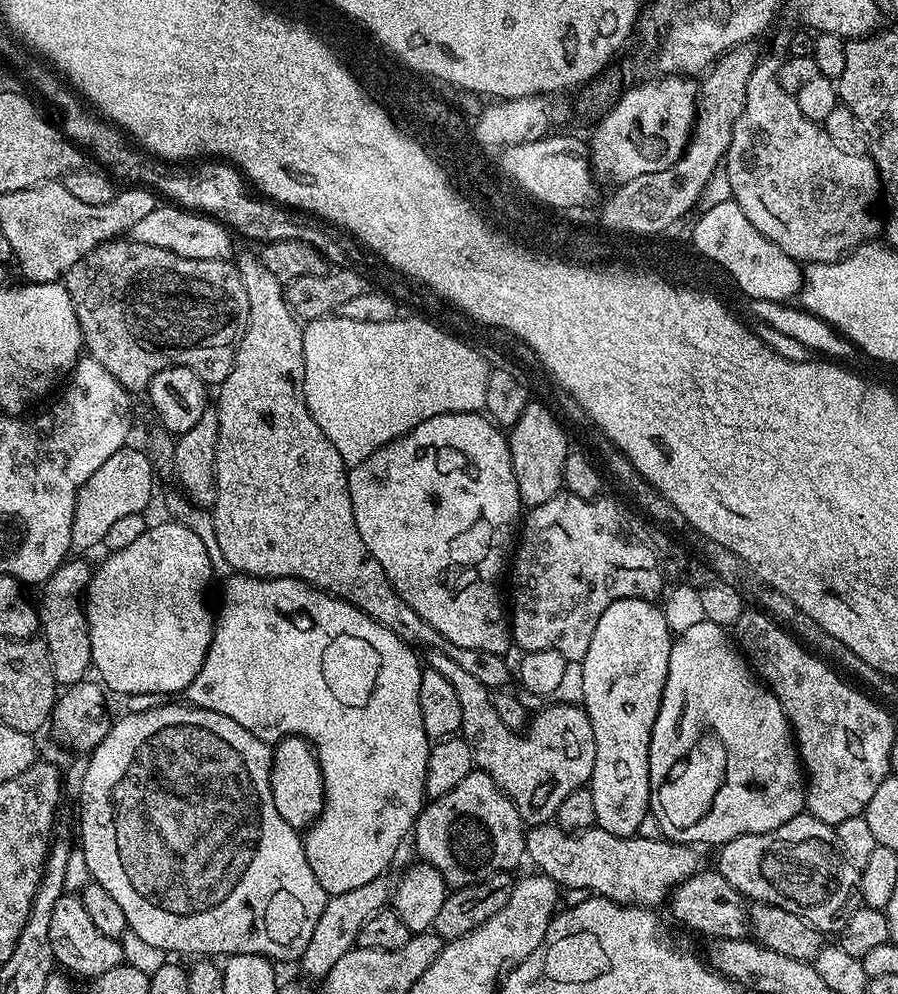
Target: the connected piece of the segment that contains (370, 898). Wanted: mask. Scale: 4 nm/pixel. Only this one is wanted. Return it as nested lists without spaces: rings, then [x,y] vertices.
[[[385,874],[374,878],[374,882],[366,882],[366,886],[358,886],[358,890],[346,890],[346,894],[329,896],[326,906],[322,910],[322,918],[318,918],[318,926],[306,942],[306,950],[302,950],[298,967],[308,976],[322,978],[334,970],[334,962],[342,958],[351,948],[357,947],[356,939],[362,926],[374,914],[385,911],[389,907],[394,889],[394,880],[391,875]]]

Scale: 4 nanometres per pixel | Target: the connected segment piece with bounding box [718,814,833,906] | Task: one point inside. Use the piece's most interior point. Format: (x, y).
(754, 865)

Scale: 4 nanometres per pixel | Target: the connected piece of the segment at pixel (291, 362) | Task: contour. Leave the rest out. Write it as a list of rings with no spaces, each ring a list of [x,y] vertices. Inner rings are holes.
[[[252,254],[252,256],[242,257],[241,260],[238,260],[238,267],[242,278],[242,287],[246,289],[246,298],[250,306],[248,328],[244,331],[244,337],[236,351],[234,366],[227,378],[219,384],[217,392],[220,393],[217,396],[215,393],[214,396],[214,410],[218,414],[218,446],[216,447],[216,501],[212,504],[210,511],[214,522],[214,534],[218,534],[218,546],[222,549],[226,562],[230,562],[233,573],[236,574],[294,578],[295,580],[305,580],[308,584],[315,585],[316,588],[323,588],[333,596],[353,604],[355,608],[360,608],[372,620],[386,626],[386,630],[398,634],[398,638],[402,638],[407,644],[413,646],[421,644],[421,649],[424,650],[440,648],[451,660],[458,662],[458,666],[462,670],[468,671],[473,678],[478,678],[478,682],[482,682],[482,686],[486,686],[490,690],[505,687],[511,676],[513,679],[514,672],[513,669],[512,672],[508,669],[508,664],[504,661],[505,657],[501,653],[459,648],[446,638],[442,638],[442,634],[438,634],[438,630],[434,630],[434,626],[430,626],[430,622],[418,618],[415,610],[400,597],[395,585],[386,574],[386,570],[382,570],[382,566],[378,566],[378,558],[374,558],[370,554],[370,550],[366,550],[366,542],[362,542],[362,534],[358,534],[358,522],[354,522],[354,510],[348,489],[349,469],[344,463],[342,454],[338,454],[338,450],[334,450],[334,442],[330,442],[330,438],[326,438],[326,434],[322,434],[322,426],[318,426],[318,422],[314,422],[314,418],[306,406],[306,398],[304,397],[304,329],[301,321],[292,313],[292,308],[286,302],[285,285],[274,274],[270,274],[270,270],[266,270],[259,255]]]

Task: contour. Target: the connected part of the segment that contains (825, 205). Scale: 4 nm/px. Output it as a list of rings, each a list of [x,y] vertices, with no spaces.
[[[761,55],[750,74],[750,82],[746,82],[746,106],[742,106],[742,114],[738,114],[738,122],[734,122],[734,134],[730,134],[730,146],[726,157],[728,188],[732,191],[729,193],[731,199],[735,200],[737,206],[742,210],[742,214],[746,214],[746,218],[750,218],[750,226],[754,226],[754,230],[758,230],[766,238],[770,238],[770,242],[774,242],[774,246],[778,246],[783,252],[790,254],[790,258],[794,258],[804,266],[829,264],[839,260],[847,253],[855,252],[863,244],[875,241],[881,235],[882,216],[881,213],[880,216],[876,213],[876,203],[879,200],[881,203],[882,200],[880,172],[871,156],[846,154],[846,150],[838,150],[838,146],[834,146],[834,142],[830,142],[830,134],[826,134],[817,121],[806,118],[806,114],[802,114],[802,110],[798,110],[795,95],[791,92],[785,92],[783,86],[780,85],[780,65],[779,59],[775,60],[772,56]]]

